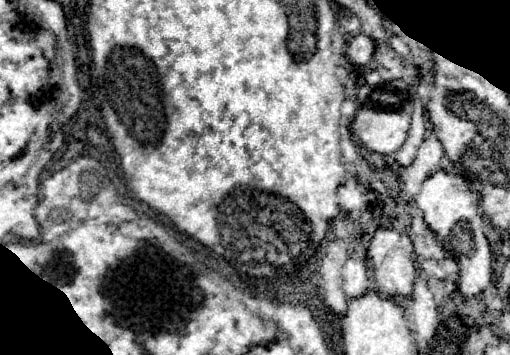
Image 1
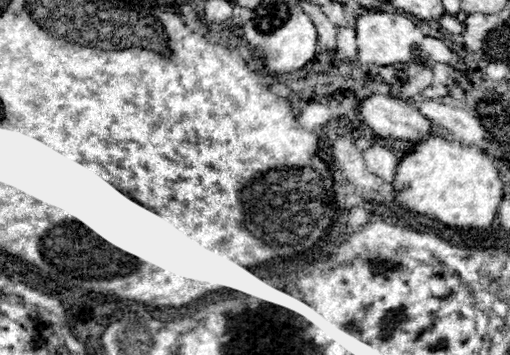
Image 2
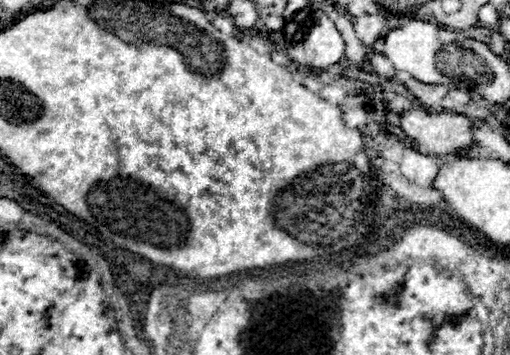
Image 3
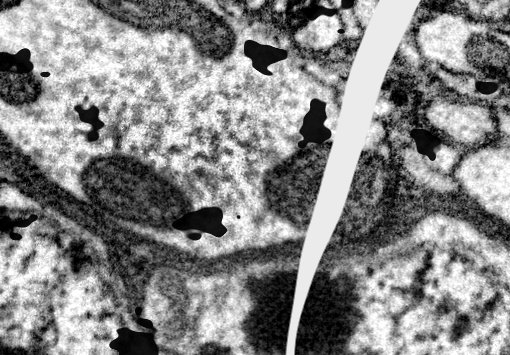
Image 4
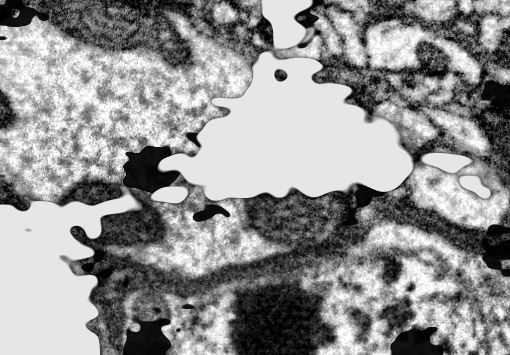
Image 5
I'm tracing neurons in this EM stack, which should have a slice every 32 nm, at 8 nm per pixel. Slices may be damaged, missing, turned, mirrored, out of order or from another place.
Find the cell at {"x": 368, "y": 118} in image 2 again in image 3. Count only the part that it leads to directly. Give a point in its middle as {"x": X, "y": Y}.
{"x": 443, "y": 134}

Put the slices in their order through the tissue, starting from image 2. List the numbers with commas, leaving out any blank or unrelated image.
2, 5, 1, 4, 3

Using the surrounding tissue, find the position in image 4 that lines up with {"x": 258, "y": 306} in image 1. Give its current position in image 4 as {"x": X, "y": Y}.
{"x": 391, "y": 245}

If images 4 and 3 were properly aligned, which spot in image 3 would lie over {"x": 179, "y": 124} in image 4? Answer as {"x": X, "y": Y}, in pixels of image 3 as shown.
{"x": 181, "y": 143}

